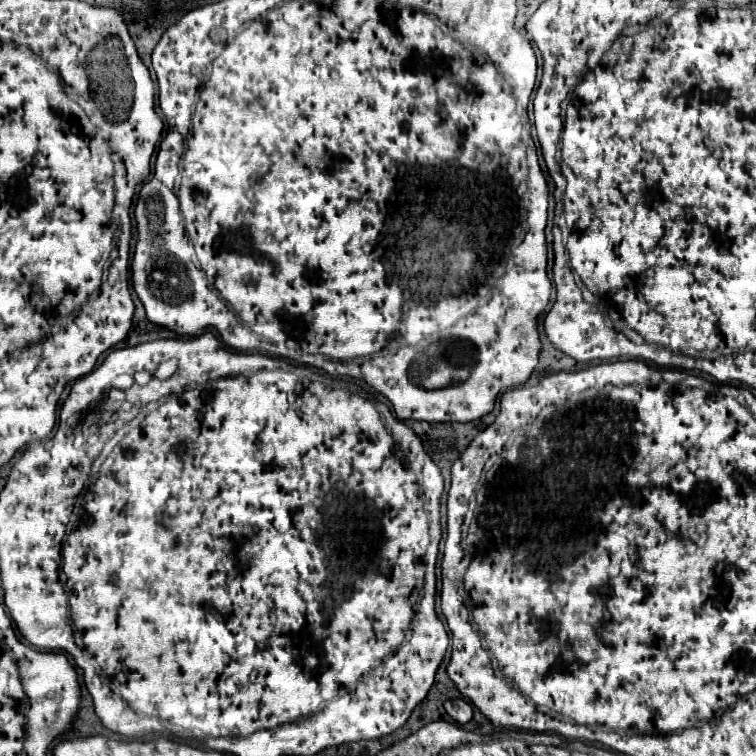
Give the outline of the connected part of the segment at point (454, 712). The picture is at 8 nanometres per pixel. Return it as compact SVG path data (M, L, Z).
M462 698L448 700L448 702L444 704L444 708L446 708L446 712L448 712L458 724L466 724L466 722L470 722L470 718L472 718L472 706L470 706L466 700L462 700Z

